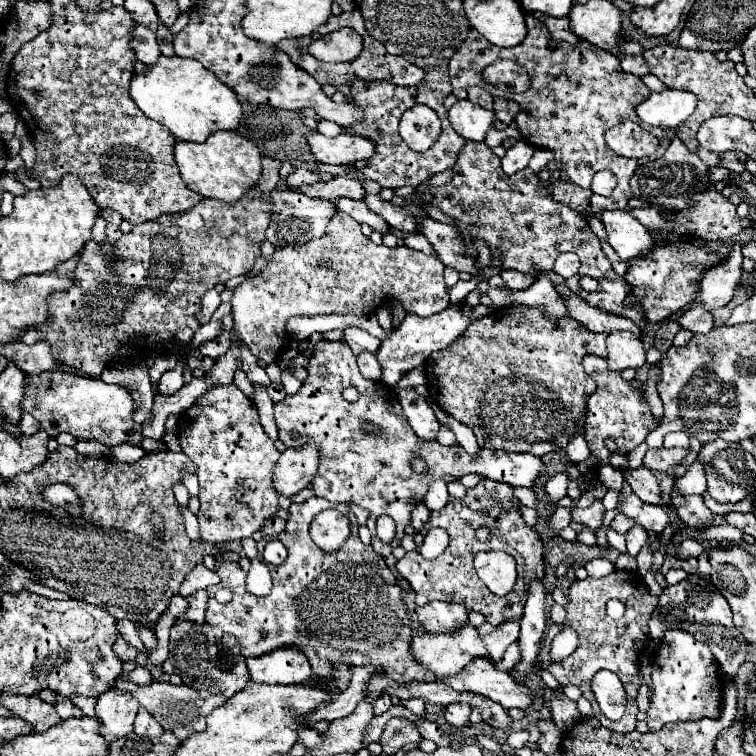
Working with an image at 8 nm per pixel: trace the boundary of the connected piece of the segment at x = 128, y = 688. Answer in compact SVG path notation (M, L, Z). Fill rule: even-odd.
M117 677L111 687L121 691L121 693L133 695L139 701L139 705L143 709L147 709L165 731L175 731L175 737L179 741L185 741L189 735L193 735L197 731L205 731L205 727L207 727L205 721L207 721L209 713L227 701L223 695L213 695L209 691L197 691L197 689L187 687L187 685L171 685L171 683L137 685L133 681L125 681L125 679Z

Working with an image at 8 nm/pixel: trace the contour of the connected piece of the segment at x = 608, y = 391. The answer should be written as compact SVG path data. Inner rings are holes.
M587 355L583 359L583 367L585 367L587 375L597 383L597 391L589 397L589 405L587 405L585 441L591 447L591 455L599 459L599 465L603 465L603 463L609 463L609 455L611 455L611 451L605 445L607 439L613 439L621 453L629 453L639 443L643 443L645 437L653 431L653 427L659 423L653 419L651 407L643 399L641 391L635 387L635 381L627 383L627 381L623 381L621 373L609 371L605 367L603 357Z

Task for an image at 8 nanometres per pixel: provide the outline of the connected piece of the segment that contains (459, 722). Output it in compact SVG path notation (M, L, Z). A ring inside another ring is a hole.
M451 703L445 707L445 719L453 727L463 727L467 725L471 711L472 707L467 703Z

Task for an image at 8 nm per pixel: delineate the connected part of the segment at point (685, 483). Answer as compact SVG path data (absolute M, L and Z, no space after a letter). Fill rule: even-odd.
M695 459L695 463L687 469L687 473L675 481L675 487L677 487L677 491L687 493L687 495L691 495L691 493L703 495L703 493L707 491L707 481L705 481L703 461Z

